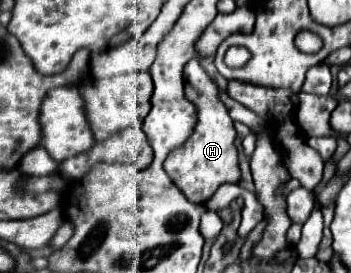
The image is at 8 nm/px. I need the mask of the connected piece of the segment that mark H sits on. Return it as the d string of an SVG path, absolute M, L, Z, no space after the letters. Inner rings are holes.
M192 58L184 66L184 80L186 80L186 98L196 106L198 122L194 126L192 136L186 140L186 144L174 148L166 162L164 170L172 178L172 182L190 198L190 202L204 204L220 184L226 182L238 182L240 170L238 170L238 150L234 146L234 122L226 114L226 106L218 100L218 86L214 80L204 72L198 58Z

